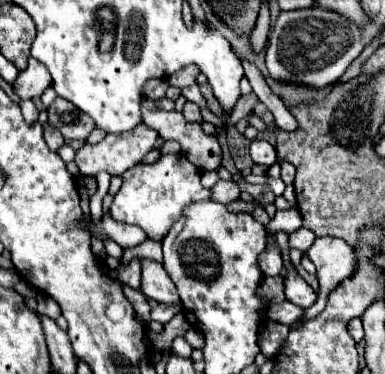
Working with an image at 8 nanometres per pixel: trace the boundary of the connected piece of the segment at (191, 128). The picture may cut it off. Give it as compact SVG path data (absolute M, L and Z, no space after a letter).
M150 99L140 101L140 113L142 123L156 129L162 139L178 141L186 159L200 171L212 171L220 165L222 149L218 139L204 133L198 123L188 123L182 113L156 109Z

